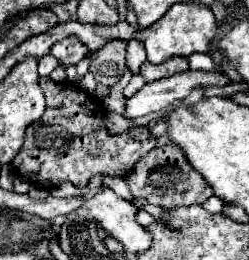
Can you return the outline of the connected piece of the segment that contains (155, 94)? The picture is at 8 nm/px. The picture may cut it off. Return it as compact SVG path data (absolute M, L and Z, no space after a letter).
M183 71L173 77L157 79L151 83L145 83L143 89L139 89L135 95L125 99L123 117L143 117L147 113L157 113L171 105L177 99L185 99L191 89L195 87L211 87L211 85L227 85L231 83L227 75L221 75L217 71Z

